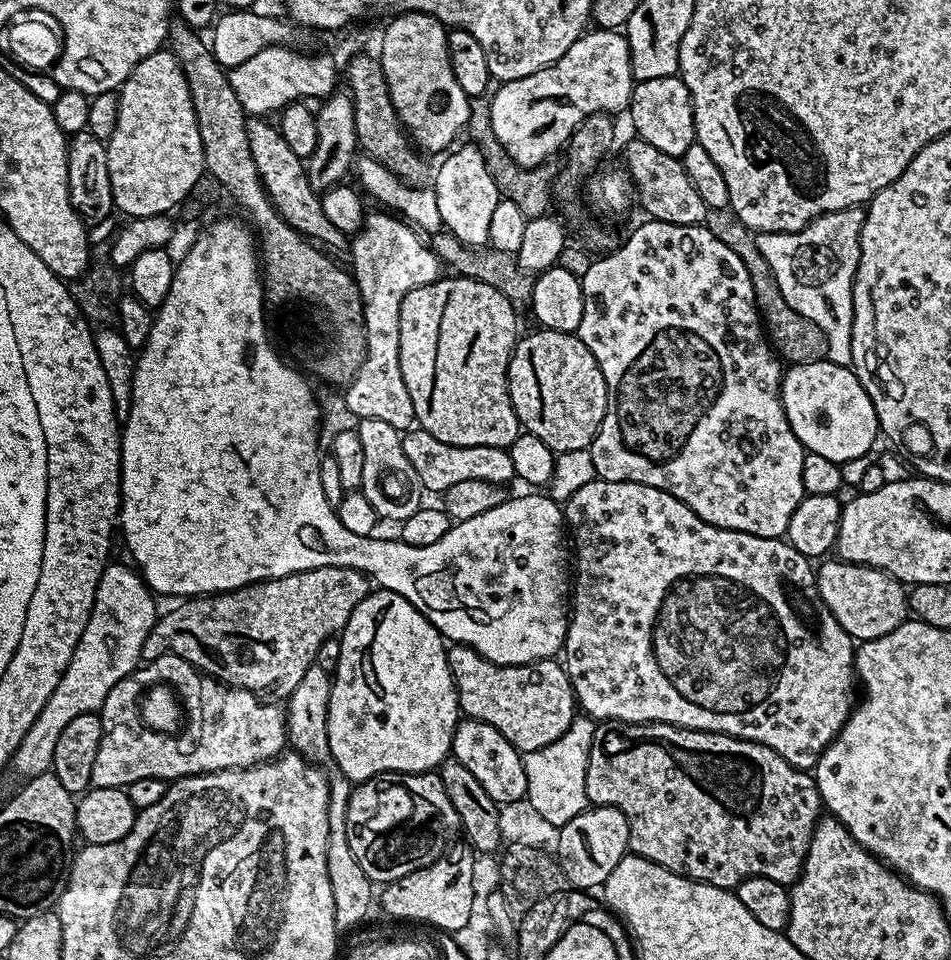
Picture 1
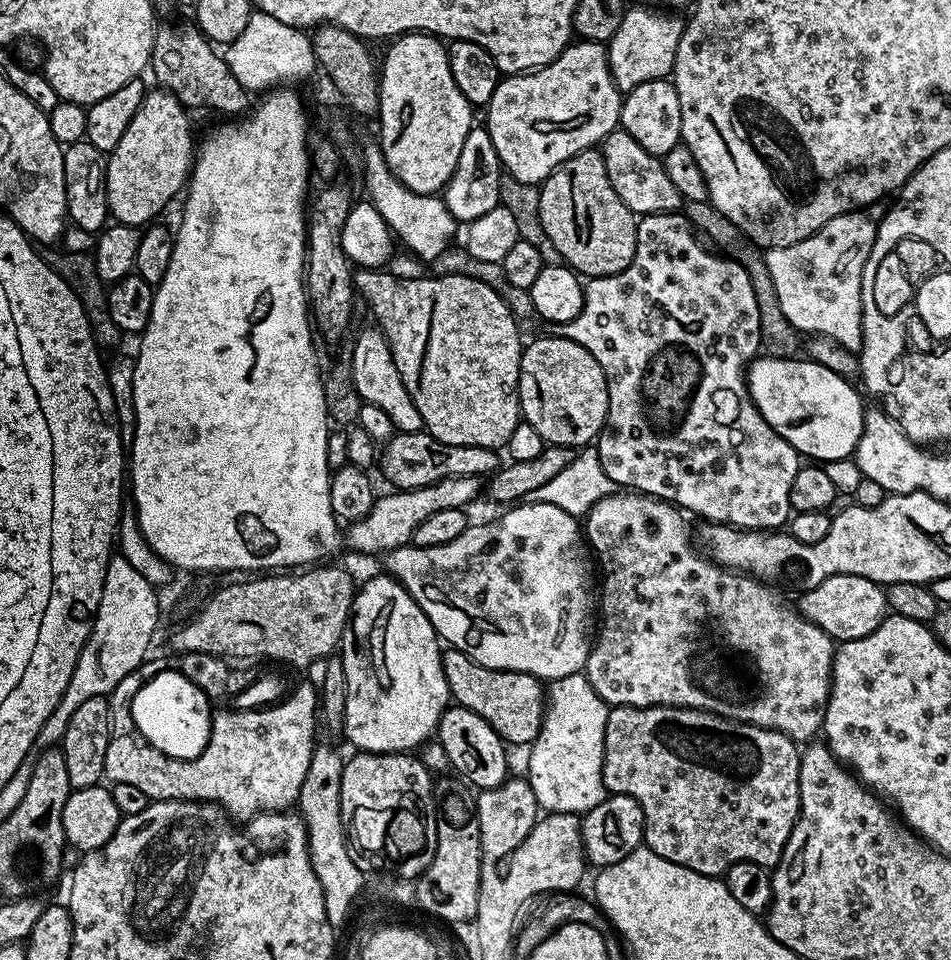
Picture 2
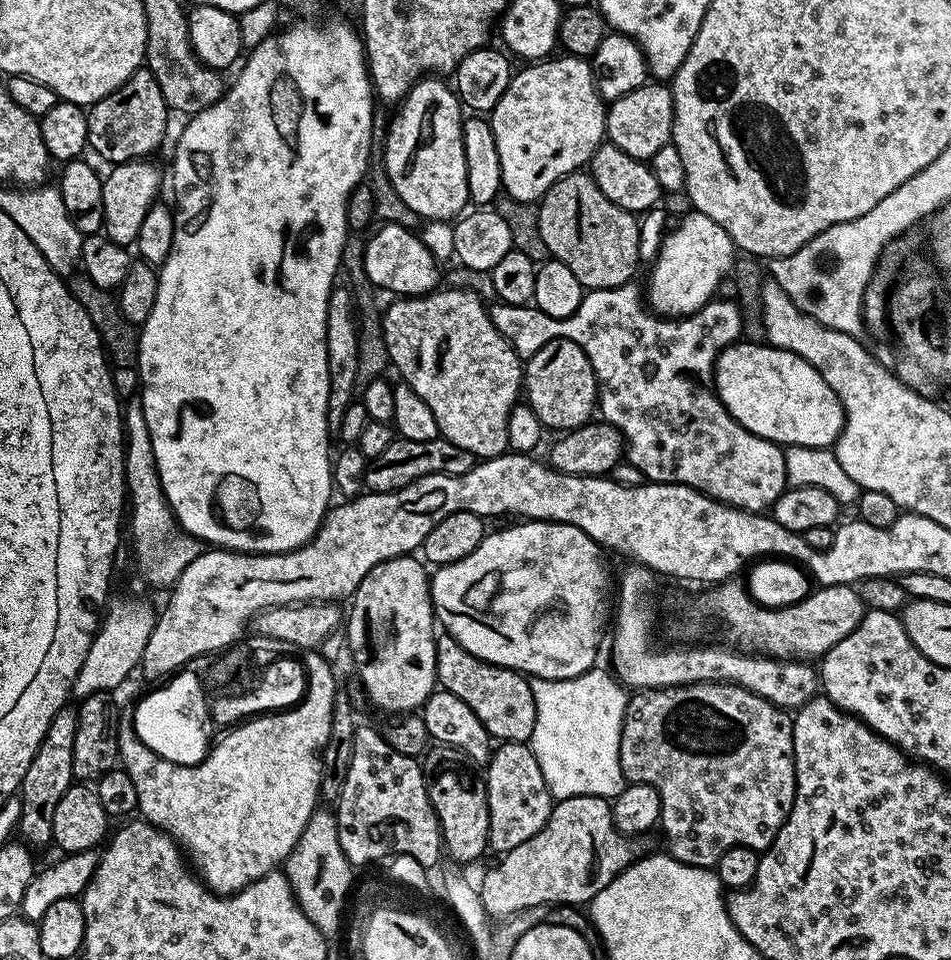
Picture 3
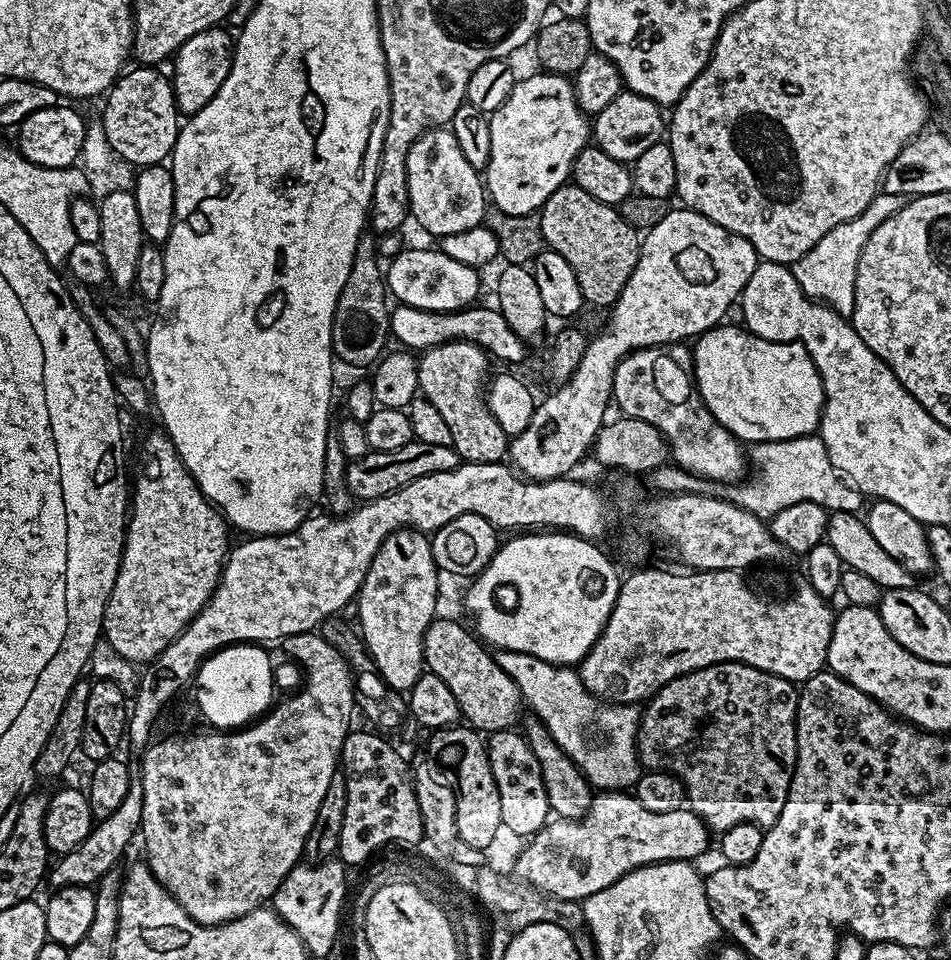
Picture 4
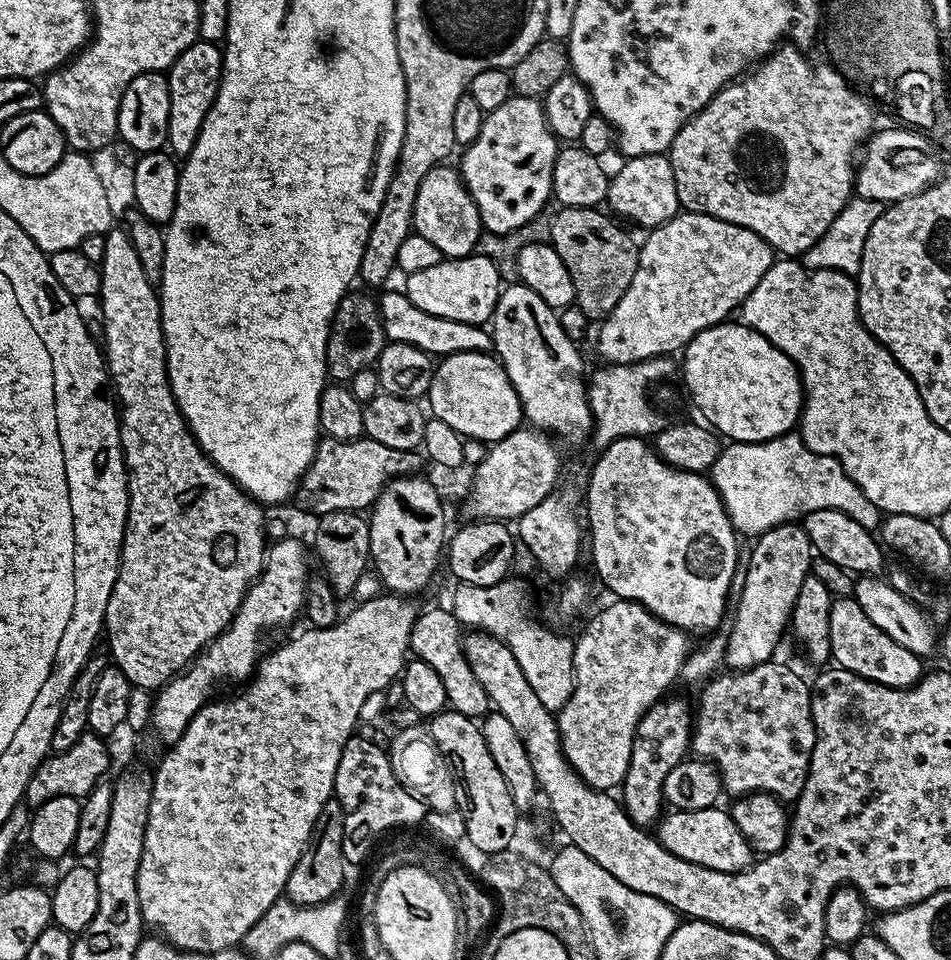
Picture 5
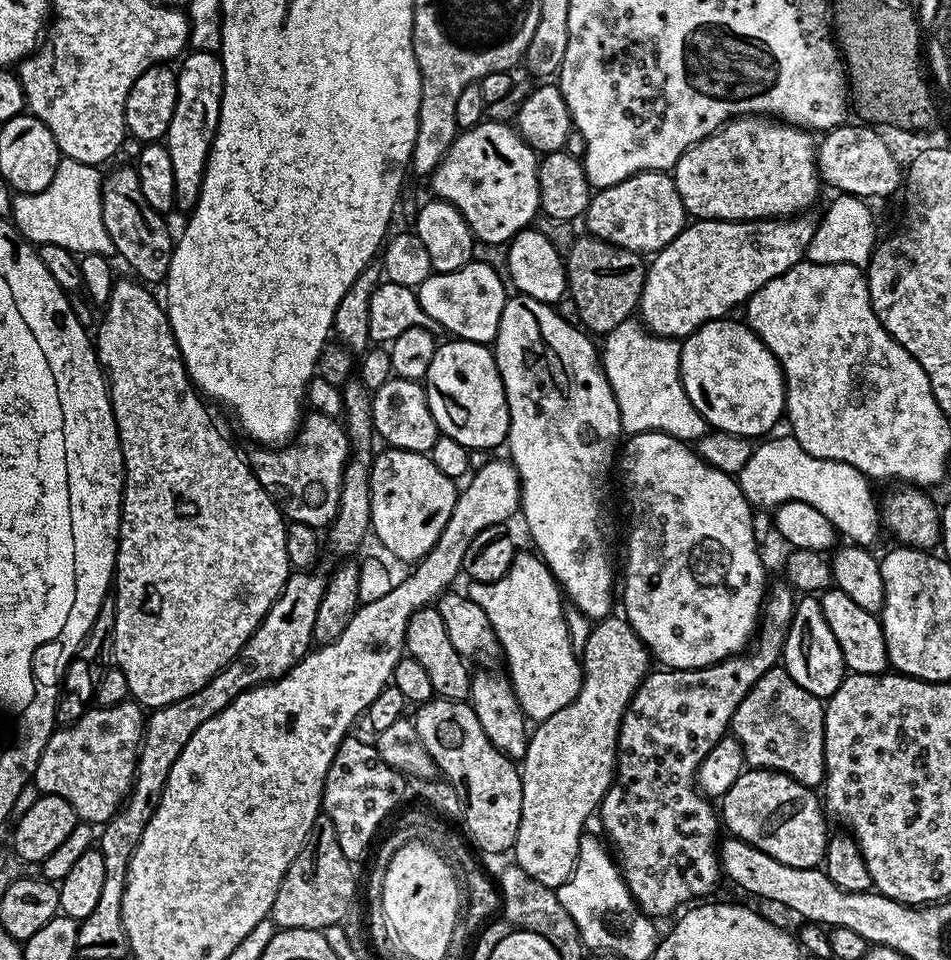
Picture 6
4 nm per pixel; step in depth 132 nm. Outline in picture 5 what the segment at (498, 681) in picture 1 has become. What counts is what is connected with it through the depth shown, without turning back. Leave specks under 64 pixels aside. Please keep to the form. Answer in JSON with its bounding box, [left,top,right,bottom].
[408,607,490,718]

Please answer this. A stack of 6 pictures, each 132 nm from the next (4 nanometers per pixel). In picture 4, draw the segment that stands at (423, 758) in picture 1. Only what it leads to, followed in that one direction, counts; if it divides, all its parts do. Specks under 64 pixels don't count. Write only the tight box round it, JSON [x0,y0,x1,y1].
[358,527,439,693]

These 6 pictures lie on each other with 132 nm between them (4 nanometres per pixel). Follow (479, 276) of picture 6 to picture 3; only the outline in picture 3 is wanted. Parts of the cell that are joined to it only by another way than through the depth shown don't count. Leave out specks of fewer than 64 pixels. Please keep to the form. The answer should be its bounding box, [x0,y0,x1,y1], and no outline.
[364,224,442,297]

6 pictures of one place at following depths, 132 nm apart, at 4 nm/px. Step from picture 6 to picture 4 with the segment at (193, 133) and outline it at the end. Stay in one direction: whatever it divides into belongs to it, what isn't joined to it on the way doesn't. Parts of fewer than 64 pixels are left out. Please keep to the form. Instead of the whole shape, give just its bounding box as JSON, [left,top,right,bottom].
[170,26,233,117]

